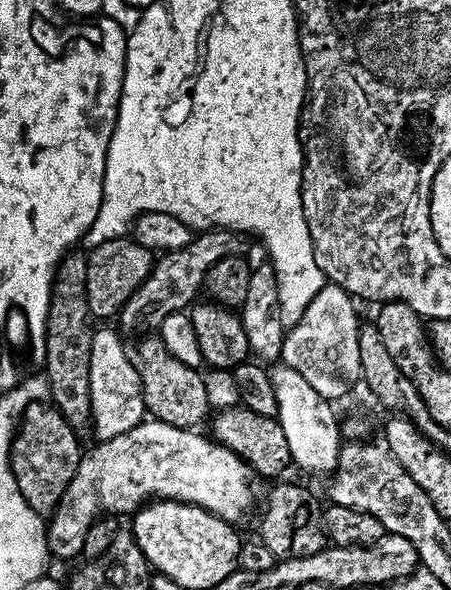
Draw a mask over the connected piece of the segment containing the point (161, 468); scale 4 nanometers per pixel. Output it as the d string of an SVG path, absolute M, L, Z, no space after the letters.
M143 420L138 426L131 428L131 432L123 432L123 436L98 441L98 446L82 457L75 476L71 476L71 484L67 484L59 504L48 519L50 555L54 559L78 557L87 536L87 528L91 528L94 518L102 512L109 516L129 516L153 499L189 502L192 506L217 514L225 522L237 524L253 506L255 474L235 451L228 450L205 434L203 436L197 433L201 432L166 422Z

